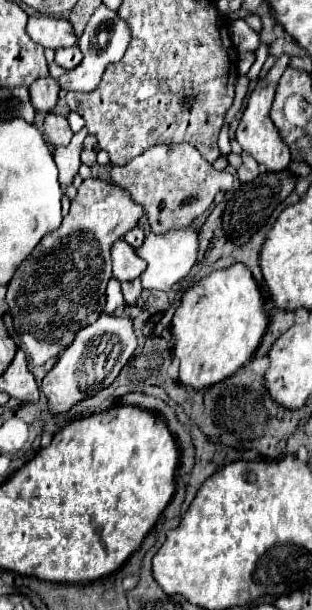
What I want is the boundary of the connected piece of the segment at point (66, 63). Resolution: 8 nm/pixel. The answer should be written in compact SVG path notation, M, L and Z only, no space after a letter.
M77 44L71 46L71 48L59 48L59 50L55 52L55 62L57 62L61 68L65 68L65 70L77 68L79 62L81 62L81 58L83 58L83 54L81 54L81 50L79 50Z

